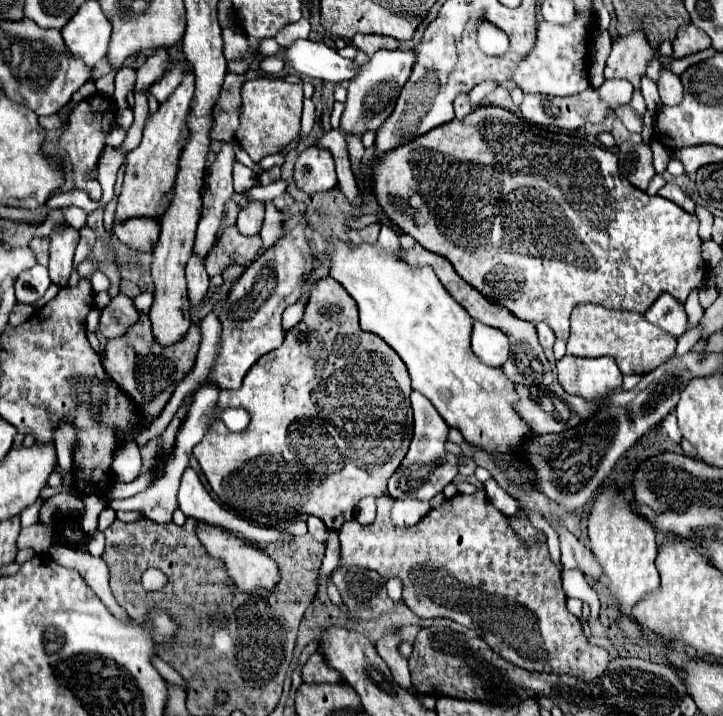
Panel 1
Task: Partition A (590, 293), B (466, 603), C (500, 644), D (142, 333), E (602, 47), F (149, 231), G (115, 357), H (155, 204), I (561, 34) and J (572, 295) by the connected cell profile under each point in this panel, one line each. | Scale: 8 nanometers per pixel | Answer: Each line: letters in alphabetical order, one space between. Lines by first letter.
A J
B C
D G
E
F
H
I

